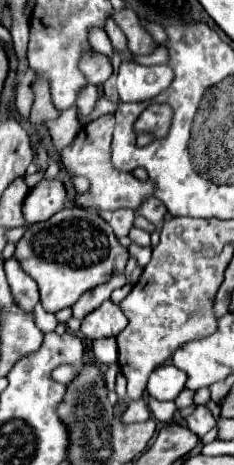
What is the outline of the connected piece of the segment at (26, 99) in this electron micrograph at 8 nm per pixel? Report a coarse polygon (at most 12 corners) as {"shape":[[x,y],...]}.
{"shape":[[28,68],[16,90],[16,109],[29,118],[34,94],[35,73]]}

